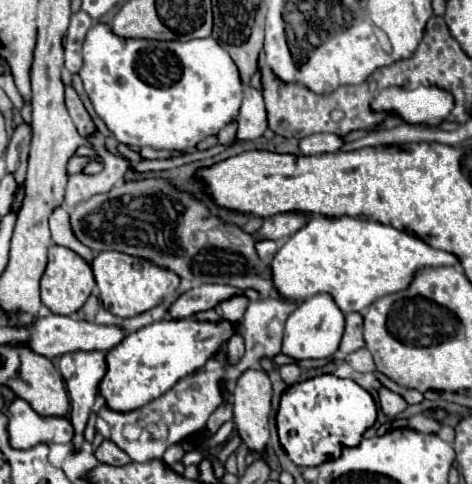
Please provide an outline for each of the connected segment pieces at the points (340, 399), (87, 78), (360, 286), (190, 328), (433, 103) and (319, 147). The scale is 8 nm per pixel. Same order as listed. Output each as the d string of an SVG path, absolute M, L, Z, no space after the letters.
M320 375L294 383L284 391L276 415L280 445L292 463L300 467L318 467L328 459L338 459L342 447L358 445L364 431L374 425L376 413L378 409L370 393L352 379Z
M94 23L82 47L84 65L80 77L84 89L112 135L124 145L182 151L198 141L216 135L224 125L236 119L242 103L242 83L230 55L212 39L190 41L154 41L154 39L120 39L108 23Z
M314 215L272 257L272 283L284 299L302 301L318 293L332 295L342 313L362 311L376 299L402 291L420 267L456 265L452 253L426 245L412 233L372 219Z
M180 319L180 321L158 321L152 325L146 325L134 333L128 333L120 345L116 345L112 351L106 353L106 375L98 387L100 395L106 399L106 407L118 413L134 411L152 399L166 393L178 379L182 379L188 373L194 373L200 369L232 335L232 325L228 321L222 323L206 323L206 321L194 321L194 319Z
M388 87L380 91L380 95L372 101L374 111L394 109L394 113L402 117L406 123L428 123L432 127L446 119L452 105L452 95L438 87L418 87L414 91Z
M316 133L298 141L300 155L320 155L320 153L334 153L342 147L342 137L332 133Z

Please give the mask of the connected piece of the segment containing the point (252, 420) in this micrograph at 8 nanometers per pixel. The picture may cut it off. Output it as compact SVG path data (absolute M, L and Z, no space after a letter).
M264 369L244 371L232 393L236 429L250 451L264 451L268 443L268 413L272 383Z

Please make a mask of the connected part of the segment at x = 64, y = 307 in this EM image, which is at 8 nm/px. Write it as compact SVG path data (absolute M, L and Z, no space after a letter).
M52 245L48 249L48 267L42 275L42 303L56 315L72 315L76 313L84 301L88 299L88 295L94 289L94 275L90 265L76 255L74 251L60 247L60 245Z

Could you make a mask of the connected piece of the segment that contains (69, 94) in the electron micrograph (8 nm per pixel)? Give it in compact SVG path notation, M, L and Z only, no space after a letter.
M68 69L62 71L62 83L66 87L66 109L68 109L74 125L76 125L76 129L80 131L82 137L94 135L96 133L96 125L92 123L92 119L90 119L88 111L84 109L78 93L74 91L74 87L72 87L72 75L70 75Z

